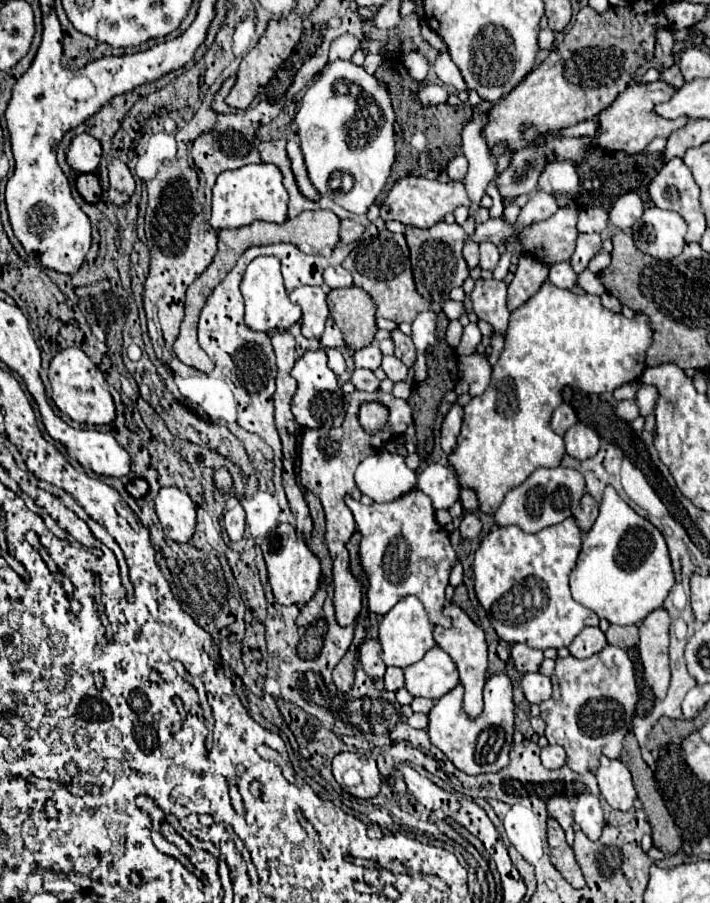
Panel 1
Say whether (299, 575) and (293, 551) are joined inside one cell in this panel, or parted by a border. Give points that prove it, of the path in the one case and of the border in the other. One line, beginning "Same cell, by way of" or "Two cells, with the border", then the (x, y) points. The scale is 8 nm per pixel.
Same cell, by way of (288, 567)

